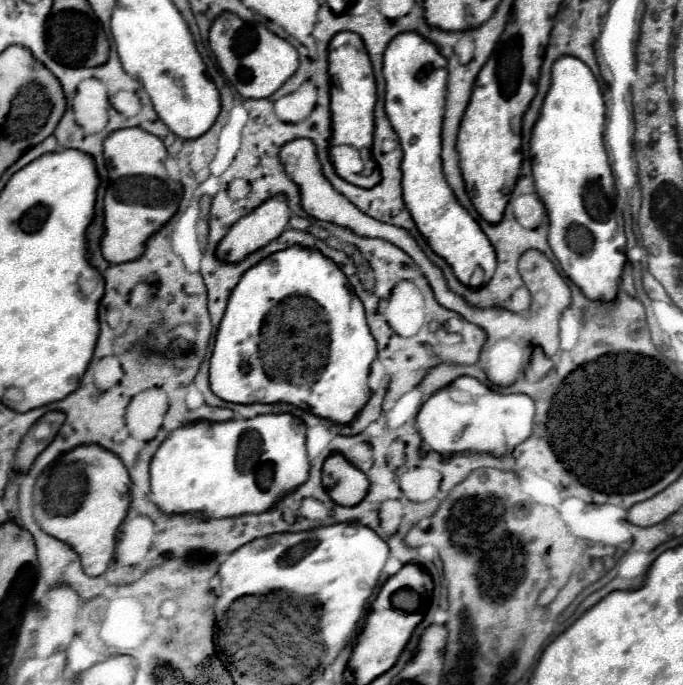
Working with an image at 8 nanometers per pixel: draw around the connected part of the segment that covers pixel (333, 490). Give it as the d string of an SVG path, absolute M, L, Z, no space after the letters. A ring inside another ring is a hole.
M331 454L323 464L323 486L337 504L355 506L365 498L369 480L341 454Z

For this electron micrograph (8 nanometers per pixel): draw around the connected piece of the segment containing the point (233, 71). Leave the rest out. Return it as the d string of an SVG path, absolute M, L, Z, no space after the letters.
M231 12L221 14L213 22L209 46L221 70L243 98L269 98L299 68L299 52L295 46L267 30L263 24L245 22Z

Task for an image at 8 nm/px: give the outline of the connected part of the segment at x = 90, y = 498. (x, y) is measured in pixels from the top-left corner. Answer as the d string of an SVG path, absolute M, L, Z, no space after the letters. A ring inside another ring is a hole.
M99 444L77 446L49 464L35 484L33 514L51 536L67 542L79 554L85 574L101 576L115 552L115 534L127 516L131 494L129 474L121 458Z

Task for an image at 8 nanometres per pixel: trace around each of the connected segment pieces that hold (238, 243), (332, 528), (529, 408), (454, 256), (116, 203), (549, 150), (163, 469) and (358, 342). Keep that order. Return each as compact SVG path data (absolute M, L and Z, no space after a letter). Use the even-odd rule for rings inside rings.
M285 194L271 196L269 200L259 204L253 212L245 214L241 220L237 220L233 224L233 228L229 228L229 232L225 234L225 238L217 246L217 256L221 260L225 260L225 262L239 262L239 260L243 260L247 254L251 254L257 248L261 248L261 246L269 244L271 240L275 240L287 228L289 218L291 218L291 212L289 212Z
M341 522L305 532L285 532L257 538L231 552L221 564L219 576L221 588L230 592L231 602L247 594L267 594L271 590L313 596L321 604L317 626L325 638L327 652L335 658L351 640L387 558L389 546L377 532L365 524Z
M459 376L433 392L417 414L417 430L425 444L439 454L489 452L501 456L529 438L535 402L527 394L501 394L471 376Z
M419 32L397 34L385 50L385 62L383 62L383 76L387 82L385 112L389 116L391 126L399 134L403 148L403 164L401 164L403 200L419 232L427 238L433 252L443 256L451 264L455 276L463 284L469 284L473 270L481 266L485 270L485 284L487 284L497 266L495 250L485 232L481 230L479 222L457 202L441 170L441 122L447 92L445 88L447 68L445 66L435 68L431 64L447 64L447 60L441 56L439 48L433 42L425 40ZM425 66L431 66L431 71L421 74L419 70L425 71Z
M123 128L113 132L103 144L105 160L109 162L111 184L105 194L105 236L101 252L107 262L121 264L141 258L145 240L159 232L177 212L183 198L181 182L169 182L165 172L167 150L163 142L143 128Z
M561 56L551 68L551 88L543 100L541 116L531 132L531 172L535 190L547 208L548 243L561 262L563 272L583 290L591 300L613 300L619 290L619 278L625 266L625 232L623 214L617 208L615 182L607 152L603 146L605 130L605 102L601 88L589 66L575 56Z
M287 412L261 414L249 420L185 424L163 440L151 460L149 500L167 514L199 512L205 518L265 512L277 496L307 480L305 432L305 422Z
M295 244L249 268L233 288L213 346L211 390L225 402L289 402L337 424L349 424L371 396L367 376L375 356L377 344L369 332L363 302L349 286L341 268L319 250Z

